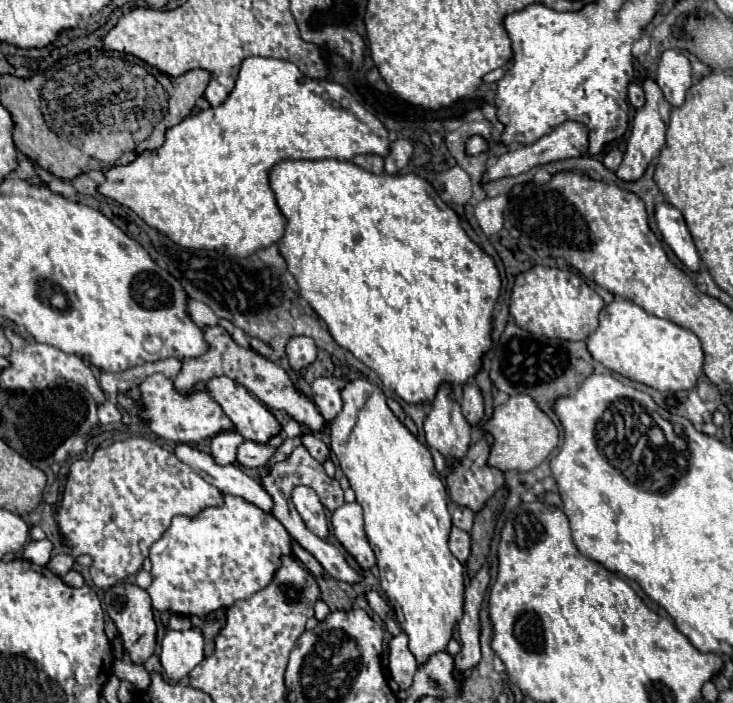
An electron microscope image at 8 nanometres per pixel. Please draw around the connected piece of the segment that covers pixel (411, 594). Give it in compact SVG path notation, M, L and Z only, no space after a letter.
M356 379L350 381L346 389L342 389L342 399L344 409L330 423L330 447L356 493L356 501L364 509L364 527L376 553L380 587L394 609L402 631L410 639L408 647L412 655L416 657L418 665L424 665L430 655L446 651L446 645L454 633L454 625L462 617L464 605L464 567L448 549L452 521L448 513L446 487L438 477L432 475L434 461L428 447L422 445L398 421L398 417L386 405L386 397L380 387L374 387L366 379Z

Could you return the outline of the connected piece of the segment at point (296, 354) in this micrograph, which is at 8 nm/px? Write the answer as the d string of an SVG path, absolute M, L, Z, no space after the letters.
M294 337L288 341L288 347L286 347L286 353L288 353L288 361L290 361L290 367L294 371L302 371L306 369L310 363L316 361L316 343L312 337Z

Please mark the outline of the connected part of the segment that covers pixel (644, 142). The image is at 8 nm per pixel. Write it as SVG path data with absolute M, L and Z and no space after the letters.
M646 79L642 83L642 87L644 87L644 93L646 93L646 105L642 109L638 109L636 115L634 115L632 135L628 139L622 165L616 171L618 179L622 179L622 181L638 181L644 175L646 167L652 163L652 159L658 157L658 153L660 153L660 149L662 149L662 145L666 141L666 127L668 127L668 119L670 119L670 109L672 107L664 99L660 87L652 79Z

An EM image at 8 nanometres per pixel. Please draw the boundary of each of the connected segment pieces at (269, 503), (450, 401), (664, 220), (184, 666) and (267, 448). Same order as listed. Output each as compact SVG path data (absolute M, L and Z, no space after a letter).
M188 445L176 447L176 457L184 461L186 465L190 465L202 479L218 487L222 493L242 497L244 501L260 507L264 513L272 513L272 507L274 507L272 497L266 493L266 489L256 479L248 477L240 467L218 465L208 453L190 449Z
M442 385L424 421L428 447L438 449L446 459L462 459L470 447L472 427L464 419L450 385Z
M662 201L656 205L656 225L662 233L662 239L676 253L676 257L688 269L700 271L700 257L698 257L696 245L692 241L692 235L686 229L682 213L674 205Z
M198 629L168 631L160 645L160 663L172 681L184 679L204 659L204 639Z
M272 437L270 443L266 445L258 445L254 441L244 441L240 447L238 447L238 455L236 455L236 463L240 467L262 467L272 455L274 451L282 445L282 437Z

